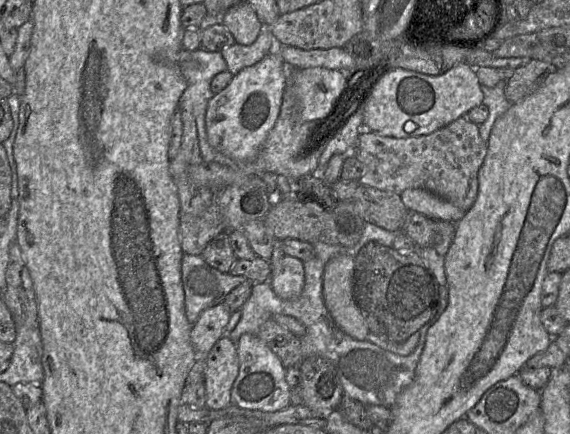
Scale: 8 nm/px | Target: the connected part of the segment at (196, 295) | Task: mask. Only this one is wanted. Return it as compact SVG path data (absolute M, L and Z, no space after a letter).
M183 253L181 281L188 321L194 324L203 310L222 303L234 288L246 280L244 276L220 272L206 263L201 255Z

